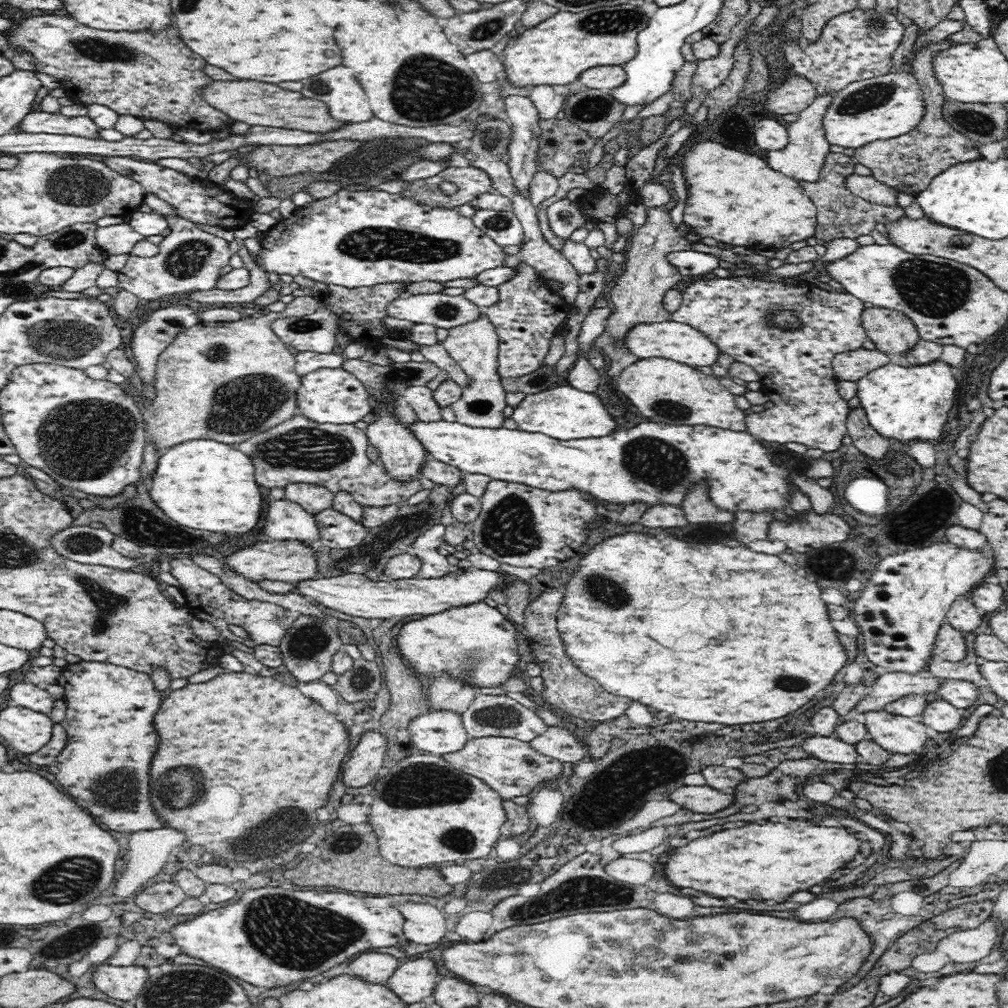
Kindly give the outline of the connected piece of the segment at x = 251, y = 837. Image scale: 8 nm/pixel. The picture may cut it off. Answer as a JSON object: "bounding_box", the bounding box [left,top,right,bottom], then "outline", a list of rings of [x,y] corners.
{"bounding_box":[149,671,350,866],"outline":[[[228,671],[206,682],[188,683],[181,689],[167,691],[154,715],[153,724],[160,736],[158,752],[154,754],[150,767],[149,797],[153,811],[165,828],[185,834],[186,848],[195,844],[206,848],[210,842],[236,838],[234,854],[230,854],[230,858],[226,858],[226,854],[218,858],[215,854],[216,862],[222,866],[230,860],[250,862],[264,856],[276,856],[296,844],[300,845],[302,840],[312,835],[316,822],[308,822],[306,814],[314,816],[314,812],[326,804],[332,782],[336,782],[342,760],[350,748],[348,729],[344,730],[343,722],[338,722],[334,714],[302,696],[294,685],[282,684],[272,676],[252,676],[246,672]]]}

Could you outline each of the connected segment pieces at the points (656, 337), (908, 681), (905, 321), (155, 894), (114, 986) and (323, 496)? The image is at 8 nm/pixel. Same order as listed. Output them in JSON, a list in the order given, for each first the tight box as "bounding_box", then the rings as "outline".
[{"bounding_box":[624,319,721,366],"outline":[[[672,319],[664,322],[640,322],[626,332],[624,345],[630,353],[642,358],[669,358],[688,366],[712,366],[718,360],[721,350],[706,336],[693,326],[676,322]]]},{"bounding_box":[854,671,940,712],"outline":[[[880,671],[873,686],[873,692],[867,693],[854,706],[854,709],[858,712],[883,710],[888,703],[894,702],[906,694],[921,694],[924,697],[926,694],[938,695],[940,681],[935,677],[920,677],[918,673]]]},{"bounding_box":[861,306,920,355],"outline":[[[866,306],[861,321],[867,338],[884,354],[904,355],[920,340],[917,326],[900,310]]]},{"bounding_box":[133,881,187,914],"outline":[[[161,881],[139,891],[133,898],[136,904],[152,914],[171,911],[187,898],[185,892],[173,881]]]},{"bounding_box":[92,962,148,1000],"outline":[[[104,962],[96,966],[92,980],[106,996],[114,1000],[134,1000],[144,988],[148,980],[148,971],[144,967],[131,965],[128,967],[114,967]]]},{"bounding_box":[283,482,335,516],"outline":[[[302,482],[288,484],[283,490],[286,499],[297,502],[314,516],[331,508],[335,495],[324,486]]]}]

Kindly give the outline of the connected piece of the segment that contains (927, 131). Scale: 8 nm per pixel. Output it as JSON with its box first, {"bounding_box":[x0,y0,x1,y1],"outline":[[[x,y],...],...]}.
{"bounding_box":[854,45,983,195],"outline":[[[924,45],[915,52],[915,59],[911,62],[911,70],[920,83],[926,108],[925,116],[919,125],[914,130],[898,135],[896,138],[870,142],[870,144],[854,149],[855,161],[870,168],[874,178],[882,181],[882,184],[895,188],[897,192],[916,195],[926,190],[934,176],[948,170],[954,164],[983,157],[980,155],[978,146],[970,138],[954,130],[948,122],[944,121],[942,104],[944,104],[945,96],[935,77],[934,65],[931,64],[934,56],[935,53],[930,50],[930,45]]]}

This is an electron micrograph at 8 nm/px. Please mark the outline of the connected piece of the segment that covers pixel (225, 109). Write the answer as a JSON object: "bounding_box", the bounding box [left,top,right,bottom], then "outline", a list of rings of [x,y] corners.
{"bounding_box":[204,80,342,133],"outline":[[[232,80],[232,82],[210,81],[204,88],[206,103],[226,114],[236,122],[244,122],[250,126],[272,126],[288,130],[325,133],[330,129],[340,129],[342,122],[332,120],[328,114],[330,107],[317,99],[306,98],[301,92],[282,90],[274,84],[266,82],[250,82],[250,80]]]}

